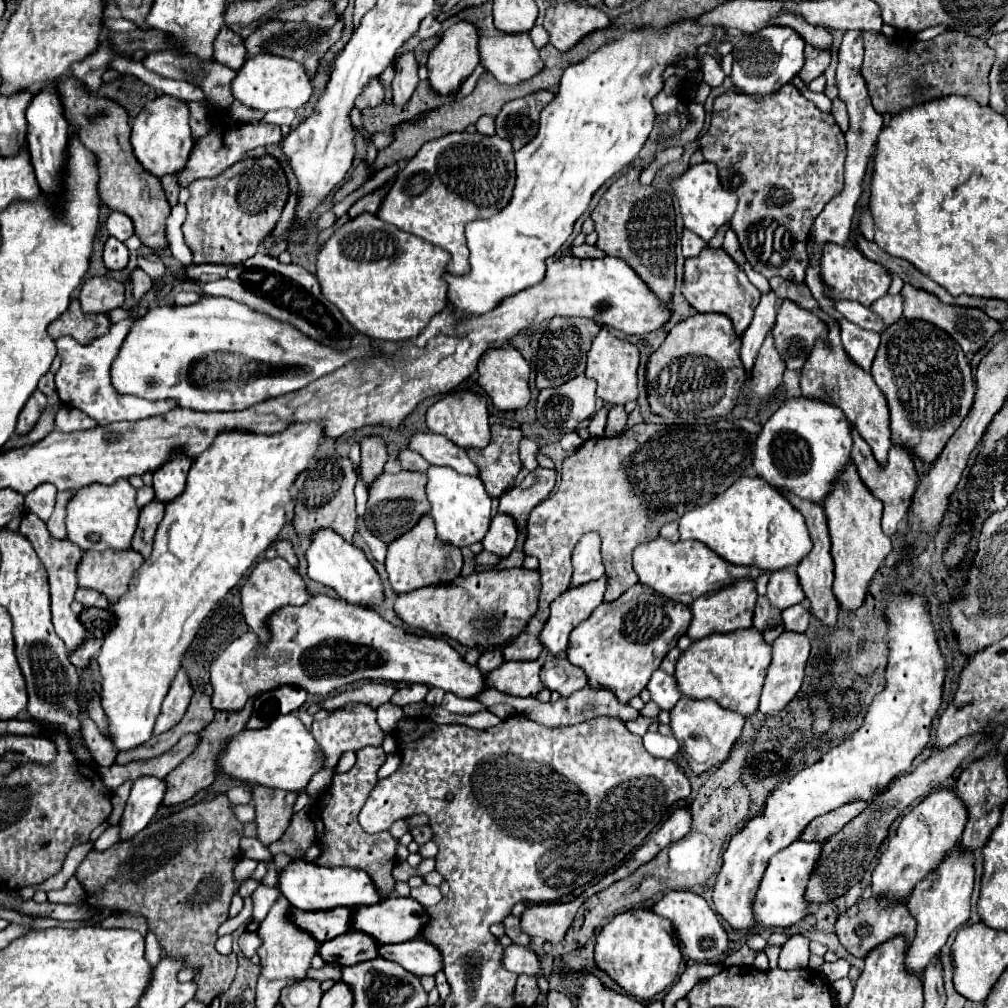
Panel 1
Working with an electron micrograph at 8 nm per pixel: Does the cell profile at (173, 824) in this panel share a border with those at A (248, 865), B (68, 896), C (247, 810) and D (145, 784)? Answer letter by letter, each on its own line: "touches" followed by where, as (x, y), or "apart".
A: touches (234, 873)
B: touches (81, 886)
C: touches (236, 816)
D: touches (135, 835)

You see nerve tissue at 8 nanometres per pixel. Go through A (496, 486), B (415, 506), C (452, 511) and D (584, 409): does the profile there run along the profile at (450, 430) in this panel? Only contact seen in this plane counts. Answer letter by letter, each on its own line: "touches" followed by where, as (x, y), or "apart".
A: touches (484, 446)
B: apart
C: apart
D: apart

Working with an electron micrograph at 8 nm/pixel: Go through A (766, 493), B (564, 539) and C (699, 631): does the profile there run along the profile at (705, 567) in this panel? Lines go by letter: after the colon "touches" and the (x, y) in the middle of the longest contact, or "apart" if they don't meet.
A: touches (721, 556)
B: touches (632, 556)
C: touches (722, 587)

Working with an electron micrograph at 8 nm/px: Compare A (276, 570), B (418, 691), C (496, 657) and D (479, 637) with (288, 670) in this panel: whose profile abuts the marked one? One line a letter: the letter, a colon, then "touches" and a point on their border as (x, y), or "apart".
A: touches (268, 623)
B: touches (419, 683)
C: touches (480, 670)
D: touches (435, 635)

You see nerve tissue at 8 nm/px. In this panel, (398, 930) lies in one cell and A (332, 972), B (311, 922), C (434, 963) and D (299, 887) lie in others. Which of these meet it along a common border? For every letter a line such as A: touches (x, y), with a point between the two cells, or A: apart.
A: apart
B: touches (351, 918)
C: touches (400, 942)
D: touches (368, 905)

